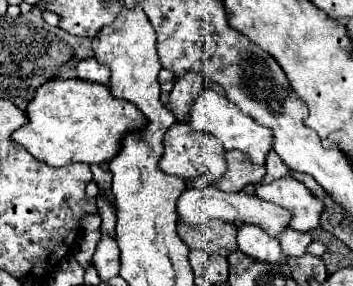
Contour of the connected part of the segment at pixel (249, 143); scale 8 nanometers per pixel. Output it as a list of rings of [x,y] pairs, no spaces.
[[[202,89],[200,95],[192,101],[192,105],[188,109],[188,125],[196,131],[206,131],[206,133],[214,135],[224,145],[226,151],[230,151],[230,149],[242,151],[256,165],[264,165],[266,155],[272,149],[272,129],[256,123],[252,117],[244,115],[232,101],[228,101],[226,97],[218,95],[212,89]]]

